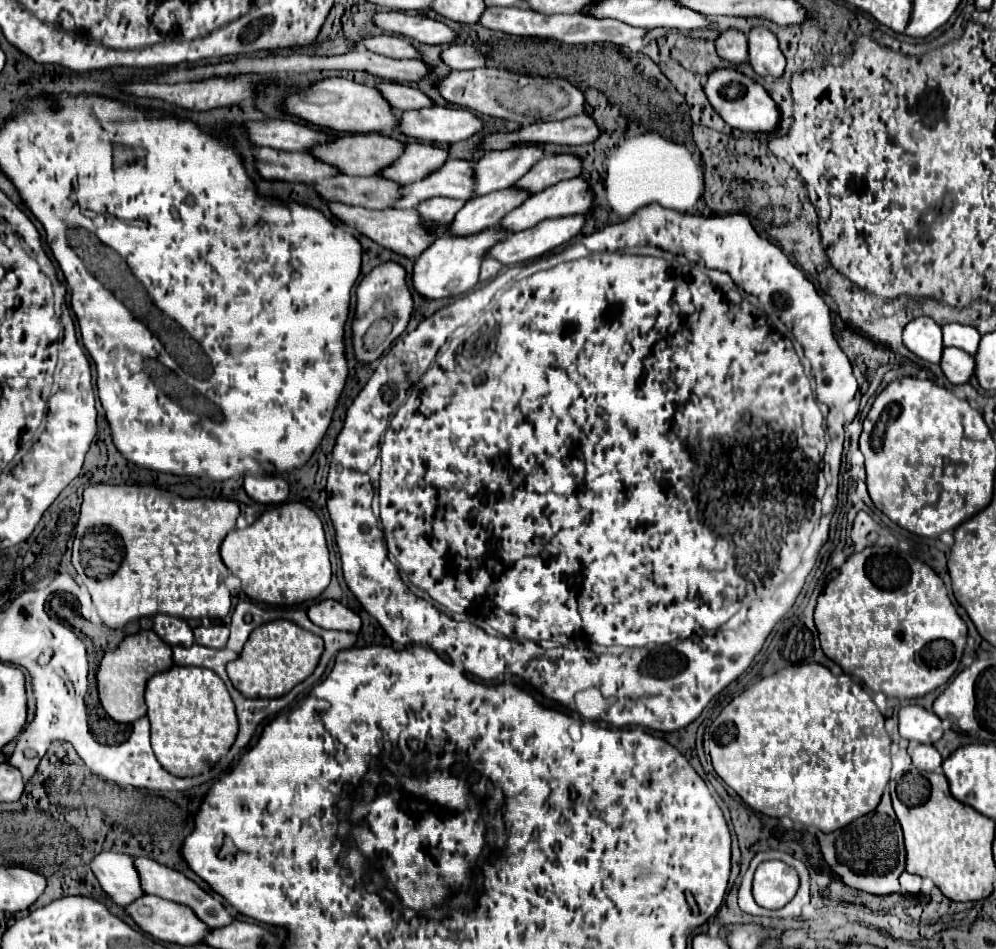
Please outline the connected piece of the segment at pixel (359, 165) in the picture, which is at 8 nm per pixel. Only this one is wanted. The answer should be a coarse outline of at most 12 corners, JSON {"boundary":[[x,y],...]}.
{"boundary":[[344,134],[310,154],[348,176],[378,176],[406,144]]}

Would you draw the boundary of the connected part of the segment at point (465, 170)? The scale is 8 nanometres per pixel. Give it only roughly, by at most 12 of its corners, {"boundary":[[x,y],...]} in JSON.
{"boundary":[[448,160],[438,172],[406,186],[396,208],[432,196],[470,200],[474,170]]}

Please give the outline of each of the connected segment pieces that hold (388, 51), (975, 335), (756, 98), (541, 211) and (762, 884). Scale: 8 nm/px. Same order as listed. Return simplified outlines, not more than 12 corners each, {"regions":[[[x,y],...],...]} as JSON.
{"regions":[[[396,34],[364,40],[370,52],[390,58],[420,54],[404,36]],[[944,324],[944,346],[974,354],[980,332],[972,326]],[[736,70],[704,84],[712,108],[734,130],[774,132],[776,102]],[[584,178],[530,196],[500,224],[520,232],[546,218],[588,212]],[[780,860],[754,874],[754,900],[762,908],[786,906],[798,874]]]}

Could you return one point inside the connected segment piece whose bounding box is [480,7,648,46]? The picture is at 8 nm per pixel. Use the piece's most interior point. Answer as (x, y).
(574, 29)

